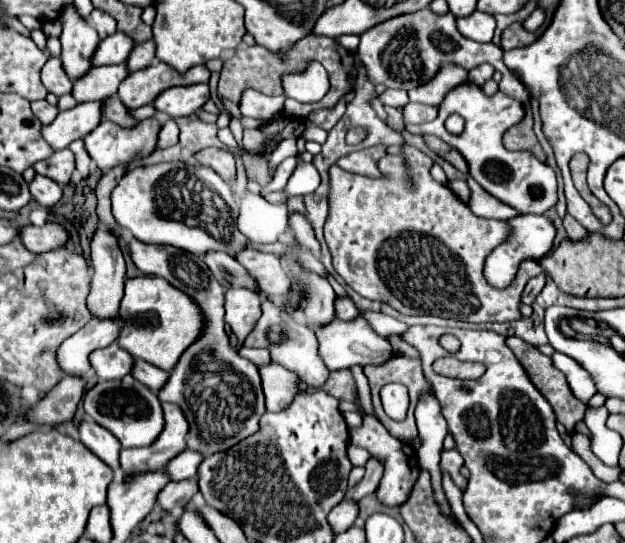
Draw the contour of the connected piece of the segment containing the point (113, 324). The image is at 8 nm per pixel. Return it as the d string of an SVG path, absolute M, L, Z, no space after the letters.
M91 319L83 329L71 335L57 351L57 361L67 375L87 377L91 371L89 355L95 349L103 349L117 341L121 331L121 319Z

